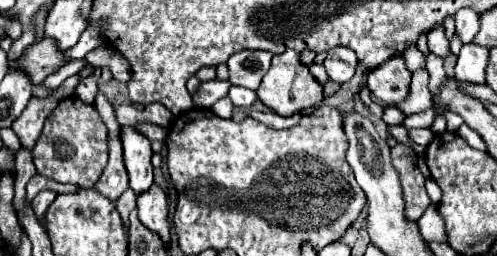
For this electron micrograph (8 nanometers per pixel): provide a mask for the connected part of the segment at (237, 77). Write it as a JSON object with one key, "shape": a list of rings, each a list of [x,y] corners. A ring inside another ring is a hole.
{"shape":[[[242,50],[236,52],[228,60],[230,68],[230,82],[234,86],[244,86],[256,90],[270,68],[272,52],[256,52],[256,50]]]}

